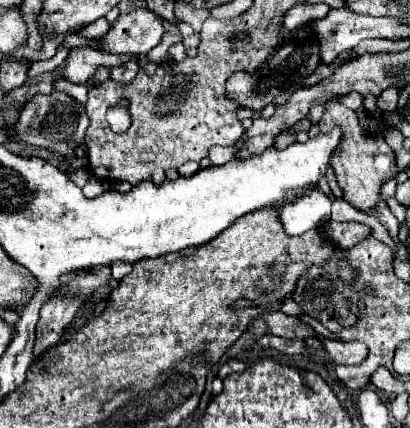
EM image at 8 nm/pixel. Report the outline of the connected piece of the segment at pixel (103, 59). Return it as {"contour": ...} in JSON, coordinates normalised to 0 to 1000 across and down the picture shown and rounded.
{"contour":[[[220,107],[205,112],[176,112],[161,145],[156,145],[156,168],[151,182],[171,192],[195,192],[205,196],[220,178],[229,178],[239,154],[293,154],[302,145],[322,140],[317,131],[278,131],[259,126],[249,117],[229,117]]]}

